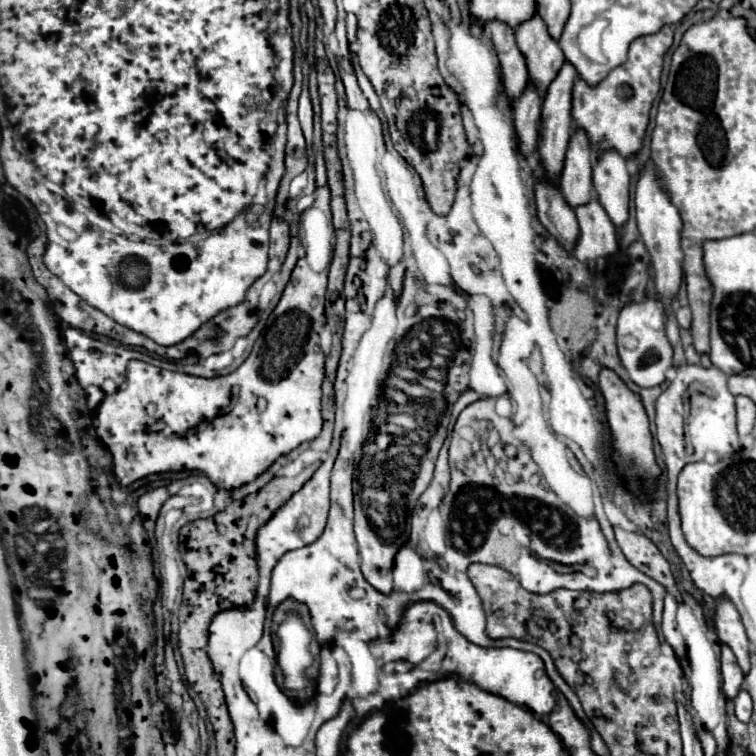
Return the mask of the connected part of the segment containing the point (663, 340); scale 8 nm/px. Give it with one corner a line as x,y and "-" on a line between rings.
658,300
628,302
618,318
618,354
634,384
640,388
660,386
666,380
666,370
672,366
672,346
664,330
664,308

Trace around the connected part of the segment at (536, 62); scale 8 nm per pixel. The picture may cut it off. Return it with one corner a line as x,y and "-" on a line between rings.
538,4
536,14
516,28
516,42
520,52
526,56
530,82
536,86
536,90
540,90
540,94
544,94
548,84
562,68
564,54
558,42
548,34
548,28
538,14

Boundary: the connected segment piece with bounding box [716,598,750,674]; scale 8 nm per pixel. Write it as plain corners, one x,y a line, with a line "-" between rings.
720,598
716,602
716,632
718,632
718,638
724,644
728,644
732,648
732,652
736,654
736,660
738,660
738,666
742,668
742,672
748,674
748,670
750,670
750,642
744,632
740,614
728,598

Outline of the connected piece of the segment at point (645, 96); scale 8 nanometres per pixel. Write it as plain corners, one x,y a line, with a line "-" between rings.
664,26
656,34
640,36
630,44
628,60
616,66
610,72
610,76
600,80
596,86
588,86
588,82
584,82
582,78
574,82
574,100
572,100
574,124
586,130
590,144
596,146
598,152
606,148
616,148
620,154
628,158
630,154
640,150
642,134
650,120
650,108
660,90
662,58
666,50
672,46
672,36
674,34
670,26

